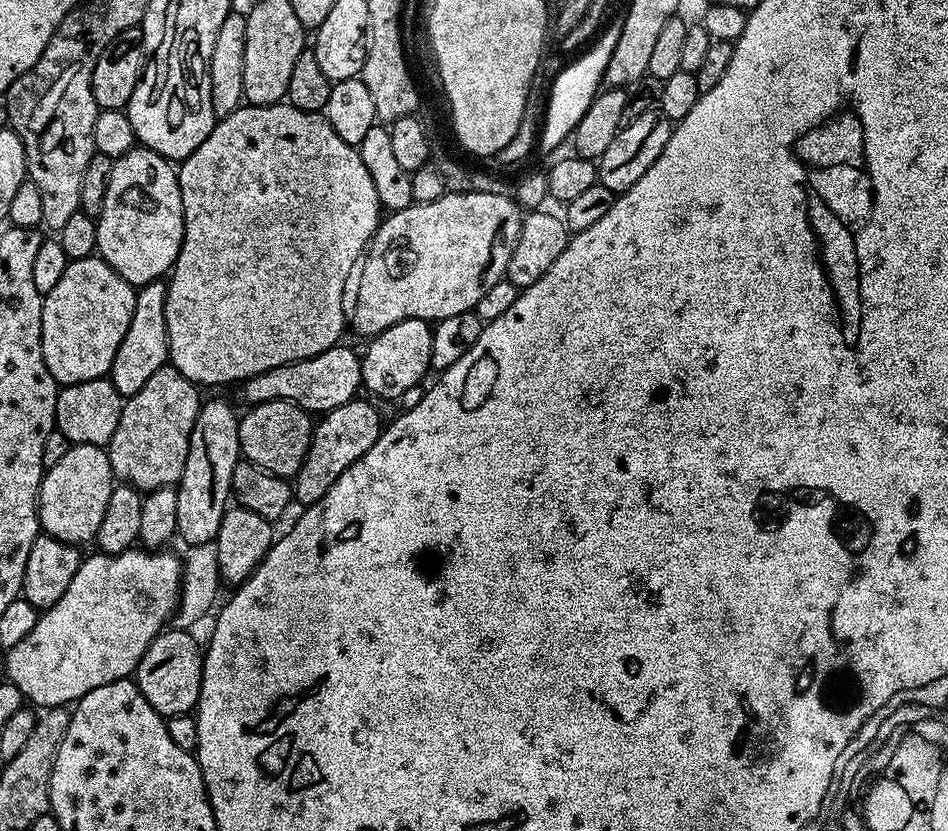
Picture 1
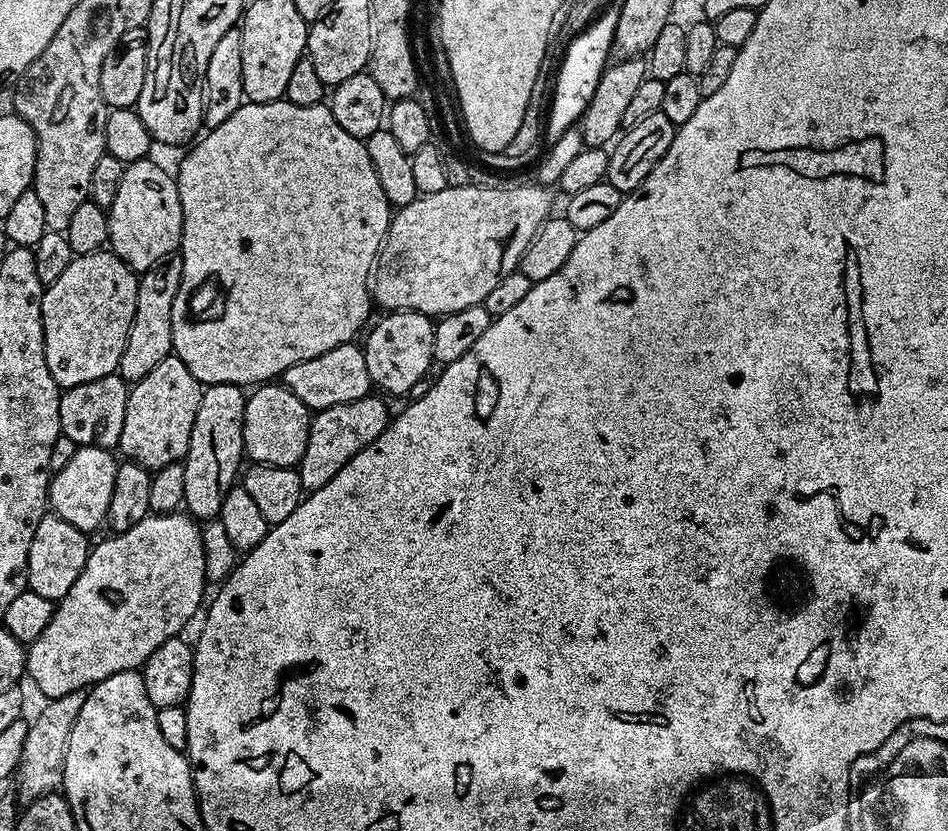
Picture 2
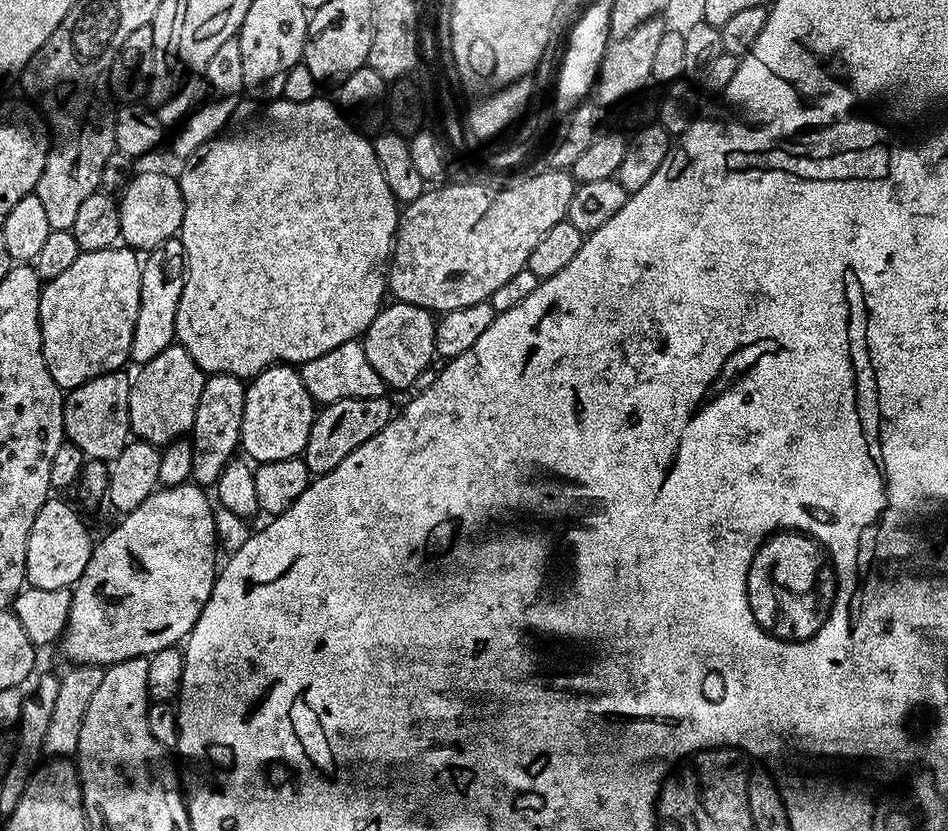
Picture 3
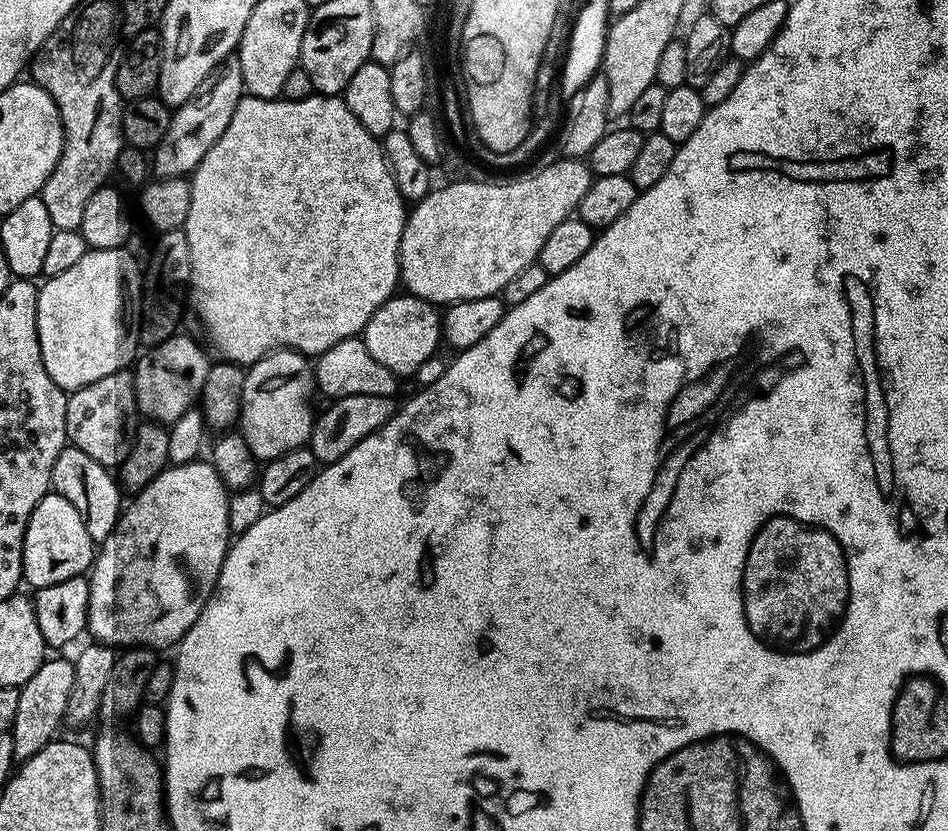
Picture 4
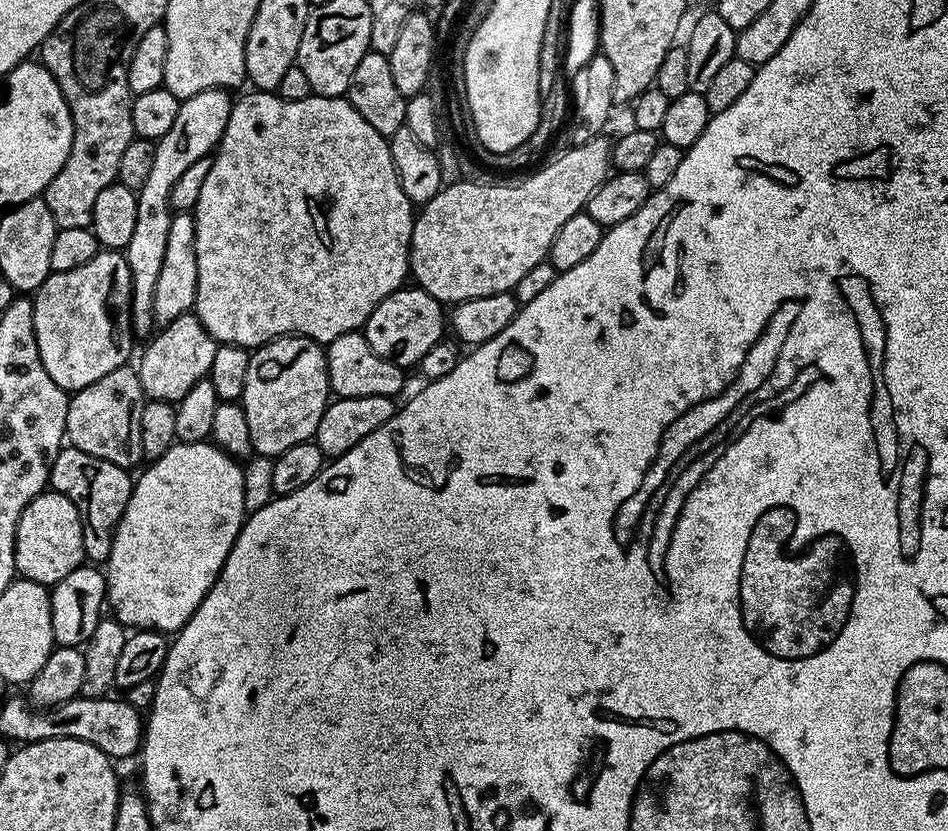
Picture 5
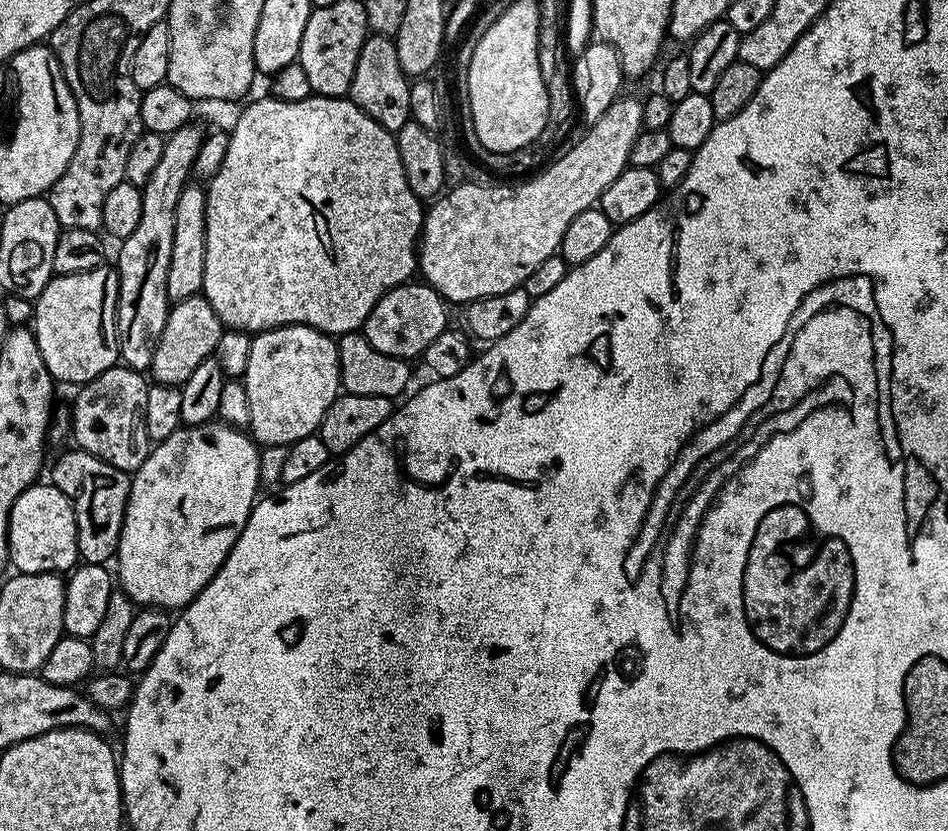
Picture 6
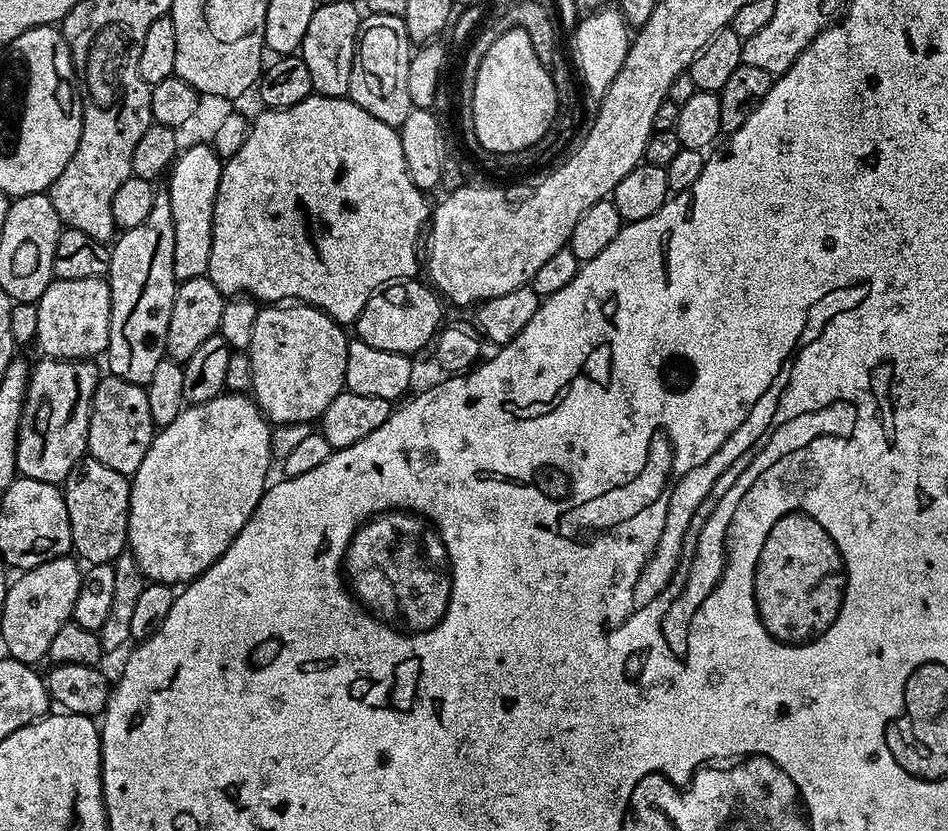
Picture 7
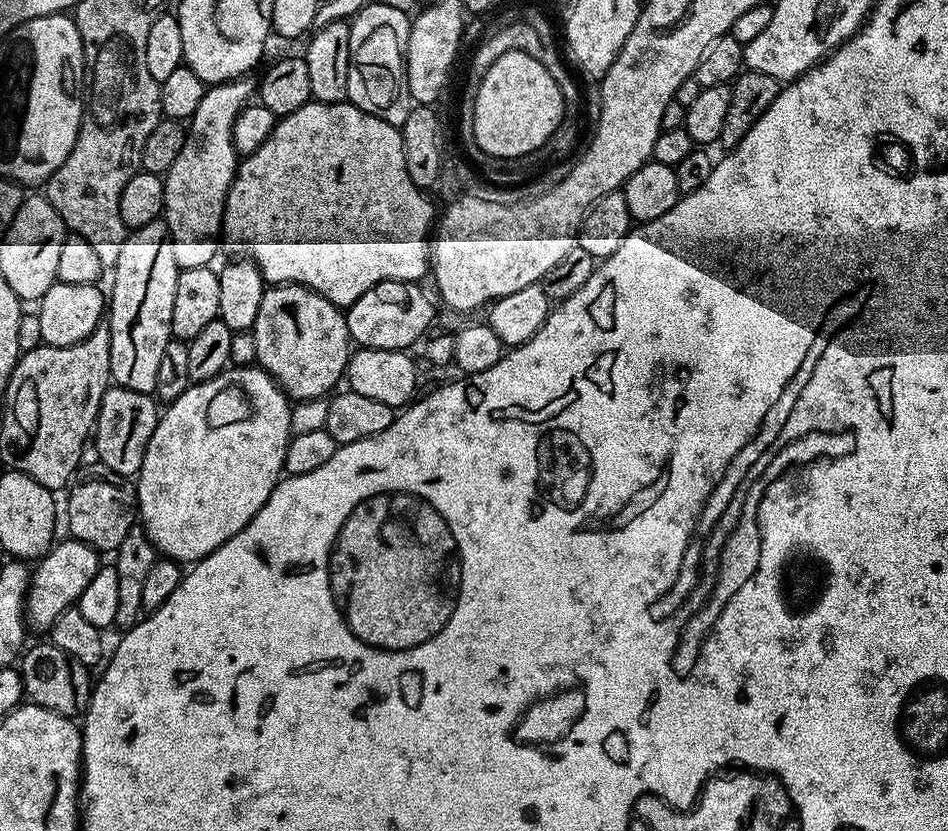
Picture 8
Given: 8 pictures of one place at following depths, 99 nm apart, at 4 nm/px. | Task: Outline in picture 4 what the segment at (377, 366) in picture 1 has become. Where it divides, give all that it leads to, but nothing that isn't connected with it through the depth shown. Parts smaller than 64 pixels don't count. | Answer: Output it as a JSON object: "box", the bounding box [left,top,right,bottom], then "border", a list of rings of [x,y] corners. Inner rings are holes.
{"box":[362,294,442,378],"border":[[[411,294],[400,295],[393,295],[372,315],[364,327],[362,339],[366,350],[370,350],[370,355],[377,362],[382,362],[386,370],[393,372],[397,378],[412,378],[422,362],[437,355],[436,347],[442,344],[442,316],[427,300]]]}

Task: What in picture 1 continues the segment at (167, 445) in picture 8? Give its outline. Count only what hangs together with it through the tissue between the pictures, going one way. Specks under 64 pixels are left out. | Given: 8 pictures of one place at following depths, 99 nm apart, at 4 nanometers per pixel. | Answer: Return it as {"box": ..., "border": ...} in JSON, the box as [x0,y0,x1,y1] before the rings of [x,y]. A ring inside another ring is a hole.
{"box":[4,550,181,710],"border":[[[168,550],[136,551],[116,555],[85,555],[66,594],[62,594],[52,608],[40,612],[34,630],[30,630],[18,646],[7,649],[5,656],[8,657],[4,660],[7,679],[18,686],[29,705],[40,710],[68,706],[90,694],[90,690],[98,690],[98,686],[131,677],[153,638],[165,630],[180,603],[181,557],[171,556]]]}

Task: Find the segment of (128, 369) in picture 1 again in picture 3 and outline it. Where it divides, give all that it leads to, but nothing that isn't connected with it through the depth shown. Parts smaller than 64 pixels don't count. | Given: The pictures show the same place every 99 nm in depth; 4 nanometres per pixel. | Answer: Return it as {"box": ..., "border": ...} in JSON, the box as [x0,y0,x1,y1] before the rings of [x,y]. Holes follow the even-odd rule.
{"box":[130,238,188,366],"border":[[[178,238],[162,242],[143,257],[140,269],[140,305],[138,322],[134,322],[134,338],[130,360],[139,366],[158,358],[176,340],[176,315],[178,302],[182,298],[184,279],[188,277],[188,259],[186,250]]]}

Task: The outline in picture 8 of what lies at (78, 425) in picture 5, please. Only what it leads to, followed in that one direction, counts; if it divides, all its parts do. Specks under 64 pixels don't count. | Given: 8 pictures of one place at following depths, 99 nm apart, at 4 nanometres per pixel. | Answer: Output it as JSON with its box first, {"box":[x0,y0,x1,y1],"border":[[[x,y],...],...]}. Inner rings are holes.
{"box":[94,386,158,477],"border":[[[110,386],[102,398],[102,406],[96,415],[94,444],[101,465],[114,470],[119,476],[135,477],[142,466],[146,446],[156,429],[158,419],[157,401],[149,393]]]}

